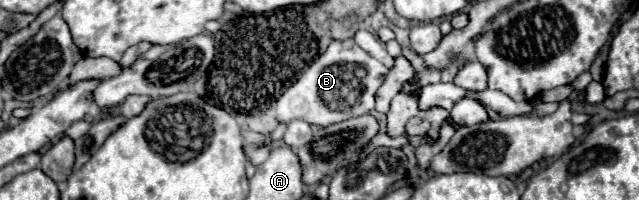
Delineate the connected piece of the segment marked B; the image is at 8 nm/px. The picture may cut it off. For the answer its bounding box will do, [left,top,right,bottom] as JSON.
[276,40,388,126]

